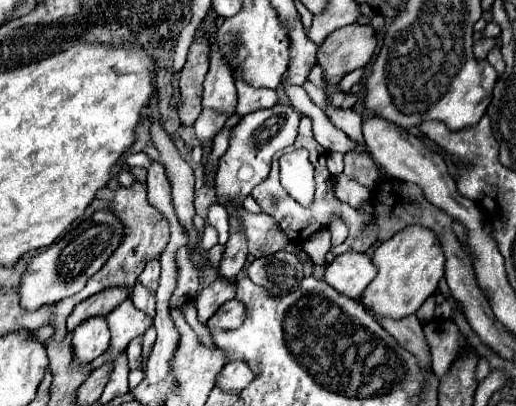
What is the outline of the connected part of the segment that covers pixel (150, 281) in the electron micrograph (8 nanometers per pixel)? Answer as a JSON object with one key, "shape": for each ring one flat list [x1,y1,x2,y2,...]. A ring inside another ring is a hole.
{"shape":[[153,259,153,263,147,263,143,273,139,275,139,283,143,287,147,287,149,291,155,291,157,285,159,285,159,275,161,275,161,265,159,265,159,259]]}

